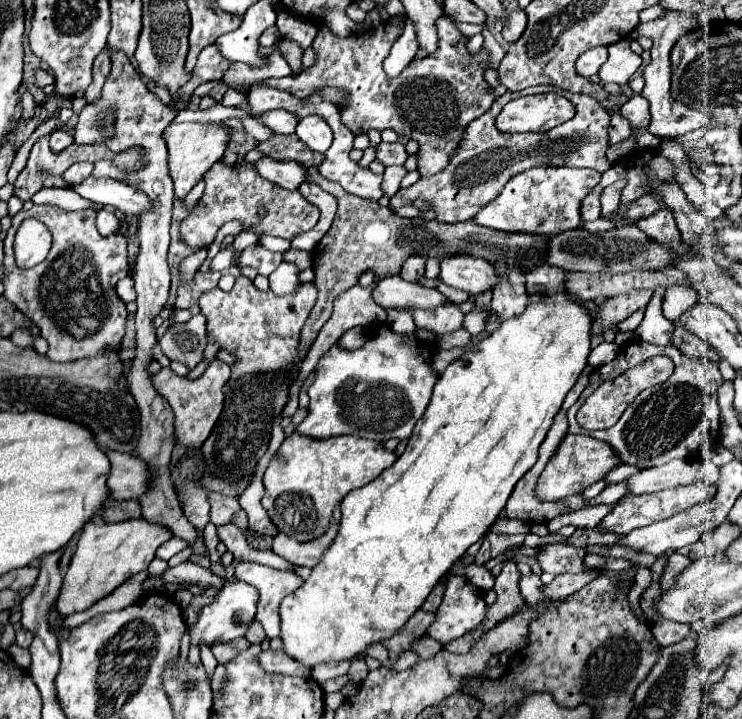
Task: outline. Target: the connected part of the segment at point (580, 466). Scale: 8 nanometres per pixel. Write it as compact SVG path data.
M567 435L539 477L537 497L541 497L543 501L559 501L569 495L577 495L593 483L601 481L619 463L621 461L609 443L591 439L589 435Z

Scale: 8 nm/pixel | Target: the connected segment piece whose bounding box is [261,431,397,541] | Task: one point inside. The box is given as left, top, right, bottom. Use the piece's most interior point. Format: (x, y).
(300, 494)

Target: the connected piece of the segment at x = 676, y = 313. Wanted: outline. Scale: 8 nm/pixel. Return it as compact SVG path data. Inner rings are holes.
M671 287L663 299L663 315L669 321L679 319L687 309L697 303L697 293L689 287Z

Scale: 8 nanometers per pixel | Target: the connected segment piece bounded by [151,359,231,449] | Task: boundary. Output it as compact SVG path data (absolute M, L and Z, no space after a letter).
M213 359L207 367L207 371L195 379L189 381L185 377L175 375L169 367L163 367L159 373L151 375L151 383L157 389L157 393L169 403L169 407L173 409L175 415L175 431L173 431L173 439L175 443L187 447L187 449L199 449L201 443L209 437L213 425L217 423L221 409L223 409L223 385L229 381L231 369L227 363Z

